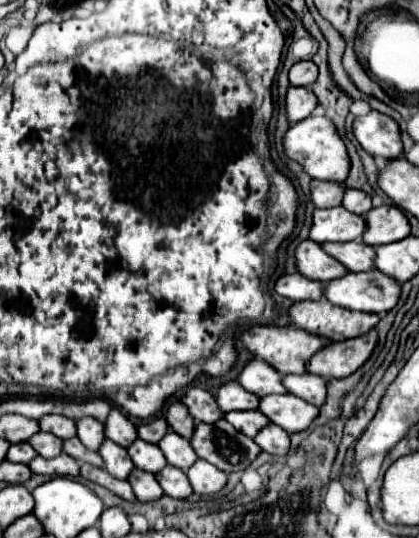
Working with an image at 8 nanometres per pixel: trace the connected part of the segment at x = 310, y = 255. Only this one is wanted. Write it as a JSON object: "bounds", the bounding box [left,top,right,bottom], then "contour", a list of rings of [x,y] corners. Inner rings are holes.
{"bounds":[296,239,348,283],"contour":[[[306,239],[298,245],[296,261],[298,261],[298,271],[304,277],[316,279],[322,283],[328,283],[328,281],[338,279],[340,275],[348,273],[348,269],[344,269],[344,265],[340,261],[328,257],[328,253],[312,239]]]}

